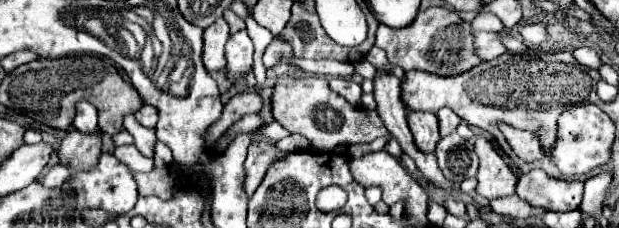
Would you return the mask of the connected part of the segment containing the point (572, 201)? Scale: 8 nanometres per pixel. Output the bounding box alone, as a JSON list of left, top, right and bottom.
[518,171,582,212]

